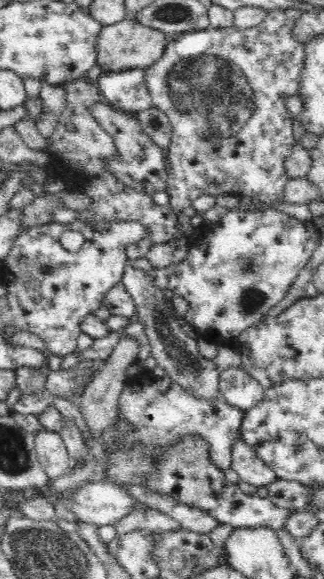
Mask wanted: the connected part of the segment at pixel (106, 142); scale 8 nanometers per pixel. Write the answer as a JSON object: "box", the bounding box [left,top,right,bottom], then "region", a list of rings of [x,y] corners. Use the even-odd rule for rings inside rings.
{"box":[41,78,178,259],"region":[[[81,78],[70,80],[61,85],[66,93],[66,105],[62,113],[56,117],[52,135],[46,139],[46,148],[52,151],[52,157],[41,174],[41,180],[58,179],[66,185],[67,191],[74,191],[88,199],[88,207],[84,211],[77,211],[77,220],[85,221],[87,225],[94,225],[100,221],[136,221],[148,226],[148,235],[140,239],[138,244],[127,247],[129,259],[142,259],[147,249],[155,243],[168,242],[178,236],[176,232],[177,215],[168,205],[158,205],[151,195],[135,190],[122,182],[108,165],[118,155],[115,138],[104,130],[104,126],[96,120],[92,111],[94,105],[107,103],[102,95],[99,84]],[[50,169],[54,169],[50,173]]]}

